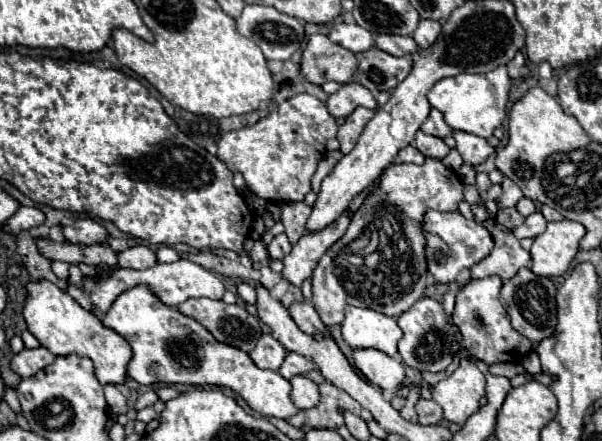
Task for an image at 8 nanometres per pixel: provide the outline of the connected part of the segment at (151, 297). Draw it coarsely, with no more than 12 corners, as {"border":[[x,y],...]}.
{"border":[[147,285],[103,317],[141,385],[219,385],[261,415],[299,411],[291,383],[219,343]]}

